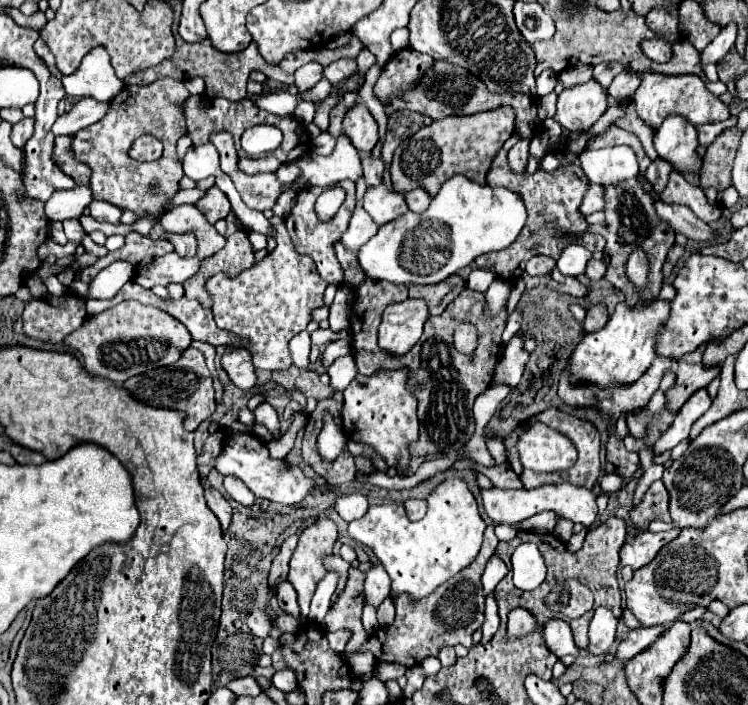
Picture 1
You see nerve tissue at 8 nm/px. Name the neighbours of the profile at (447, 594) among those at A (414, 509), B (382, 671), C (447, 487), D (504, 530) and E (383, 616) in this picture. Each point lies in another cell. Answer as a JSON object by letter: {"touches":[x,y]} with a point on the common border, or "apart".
{"A":"apart","B":{"touches":[392,662]},"C":{"touches":[446,579]},"D":{"touches":[495,534]},"E":{"touches":[394,617]}}

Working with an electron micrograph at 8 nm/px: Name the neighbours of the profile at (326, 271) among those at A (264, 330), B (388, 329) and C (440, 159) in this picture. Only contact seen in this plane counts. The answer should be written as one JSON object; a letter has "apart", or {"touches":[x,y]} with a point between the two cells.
{"A":{"touches":[304,253]},"B":"apart","C":"apart"}

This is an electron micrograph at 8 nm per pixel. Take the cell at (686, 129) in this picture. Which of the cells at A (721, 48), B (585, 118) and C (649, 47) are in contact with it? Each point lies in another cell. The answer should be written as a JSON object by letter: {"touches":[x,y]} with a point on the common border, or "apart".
{"A":"apart","B":"apart","C":"apart"}

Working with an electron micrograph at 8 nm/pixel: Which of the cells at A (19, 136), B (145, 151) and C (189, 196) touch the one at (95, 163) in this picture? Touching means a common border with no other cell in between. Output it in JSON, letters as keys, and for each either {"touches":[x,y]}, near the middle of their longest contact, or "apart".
{"A":"apart","B":{"touches":[146,160]},"C":{"touches":[173,197]}}

